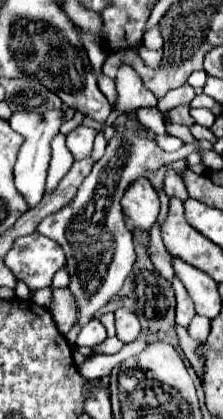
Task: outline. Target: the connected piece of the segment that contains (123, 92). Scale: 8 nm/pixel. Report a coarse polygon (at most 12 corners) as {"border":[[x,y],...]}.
{"border":[[131,67],[117,71],[118,104],[105,121],[112,126],[119,111],[155,107],[157,97],[145,89]]}

